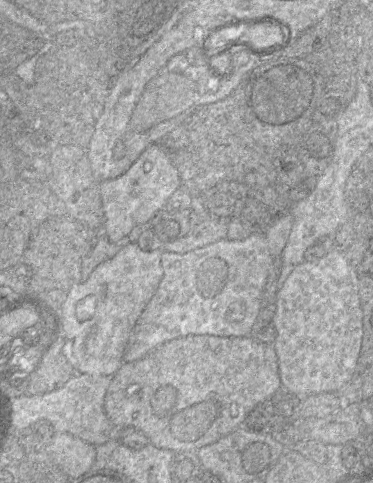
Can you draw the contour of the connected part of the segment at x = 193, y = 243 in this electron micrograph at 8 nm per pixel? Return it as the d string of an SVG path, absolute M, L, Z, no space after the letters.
M214 218L201 219L185 237L162 244L163 251L184 254L227 238L227 221Z

